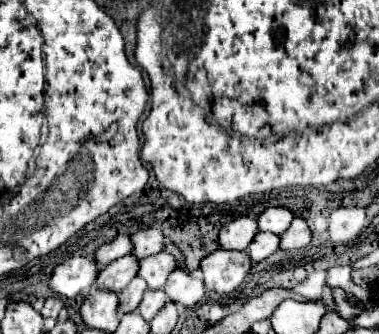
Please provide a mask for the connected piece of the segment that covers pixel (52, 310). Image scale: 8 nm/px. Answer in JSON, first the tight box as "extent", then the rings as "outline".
{"extent":[41,296,63,318],"outline":[[[51,296],[51,298],[47,298],[45,300],[45,306],[43,306],[43,310],[41,310],[41,314],[47,318],[47,316],[51,316],[51,318],[57,318],[57,314],[59,314],[59,308],[63,308],[63,302],[57,298],[57,296]]]}

